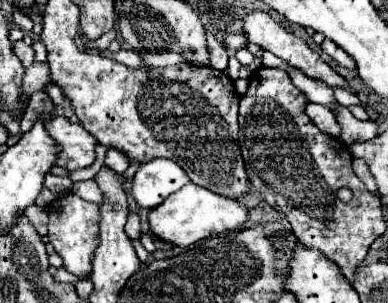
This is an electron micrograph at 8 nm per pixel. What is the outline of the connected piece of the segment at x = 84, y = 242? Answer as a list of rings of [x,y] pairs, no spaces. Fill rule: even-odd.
[[[74,193],[60,197],[60,209],[58,201],[50,205],[50,223],[48,223],[50,243],[54,245],[56,253],[64,259],[66,271],[70,271],[80,279],[88,279],[92,273],[92,251],[96,251],[96,219],[100,219],[100,205],[88,203]]]

